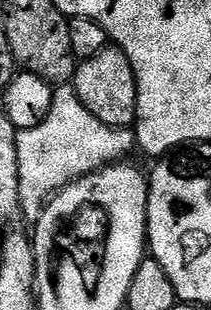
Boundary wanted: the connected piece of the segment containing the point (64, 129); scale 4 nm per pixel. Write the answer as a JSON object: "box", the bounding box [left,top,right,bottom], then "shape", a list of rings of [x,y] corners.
{"box":[16,86,136,222],"shape":[[[59,86],[49,106],[49,114],[37,126],[16,131],[17,166],[21,186],[22,219],[34,222],[47,206],[47,201],[72,184],[74,180],[90,177],[91,172],[127,156],[136,147],[135,134],[131,128],[105,126],[93,118],[75,96],[74,87]]]}

